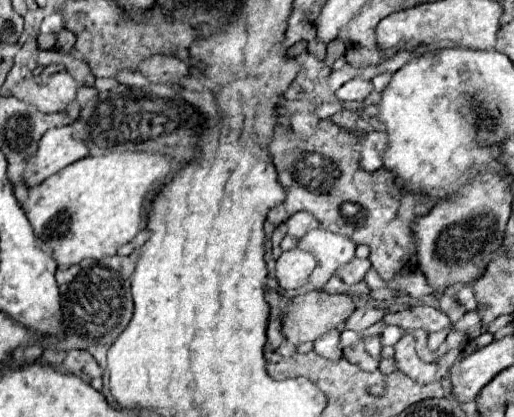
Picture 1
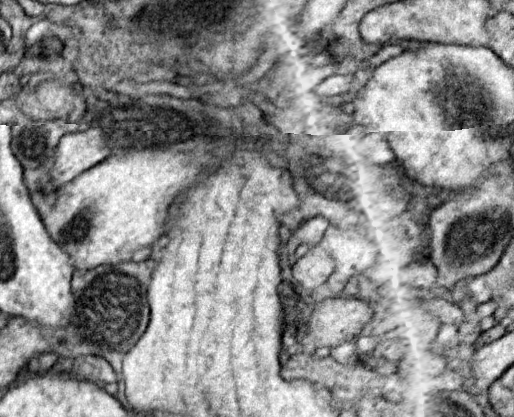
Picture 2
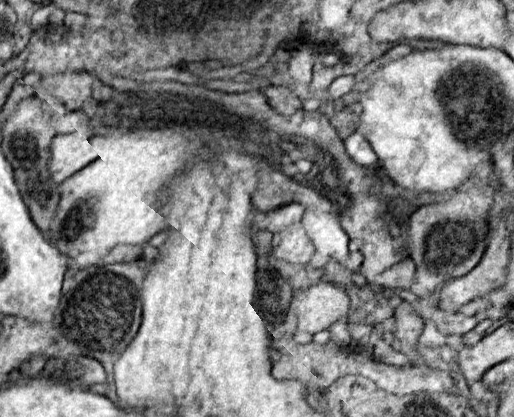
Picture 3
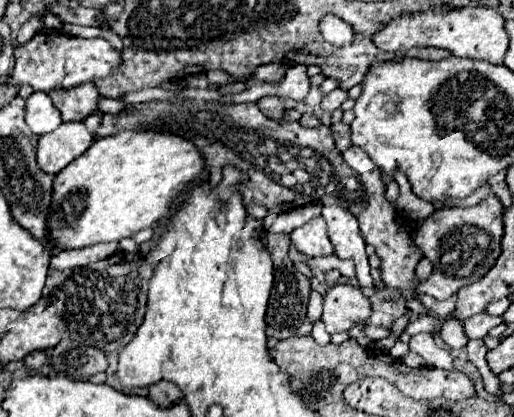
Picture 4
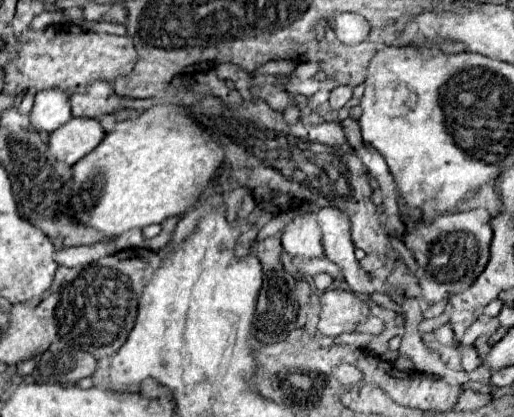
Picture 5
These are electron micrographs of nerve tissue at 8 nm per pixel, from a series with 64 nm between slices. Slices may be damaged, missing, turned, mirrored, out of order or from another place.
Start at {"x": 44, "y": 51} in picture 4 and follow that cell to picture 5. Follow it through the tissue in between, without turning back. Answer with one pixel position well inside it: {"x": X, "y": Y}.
{"x": 64, "y": 57}

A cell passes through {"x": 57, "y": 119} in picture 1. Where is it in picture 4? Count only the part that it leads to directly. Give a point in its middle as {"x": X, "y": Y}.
{"x": 12, "y": 149}

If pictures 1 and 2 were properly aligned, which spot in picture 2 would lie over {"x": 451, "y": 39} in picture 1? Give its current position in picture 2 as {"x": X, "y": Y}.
{"x": 435, "y": 33}

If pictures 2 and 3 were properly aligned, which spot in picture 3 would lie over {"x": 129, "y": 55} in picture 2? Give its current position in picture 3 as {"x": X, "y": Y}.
{"x": 134, "y": 40}

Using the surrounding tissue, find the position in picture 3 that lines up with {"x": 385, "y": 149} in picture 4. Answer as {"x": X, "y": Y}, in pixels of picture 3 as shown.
{"x": 388, "y": 138}

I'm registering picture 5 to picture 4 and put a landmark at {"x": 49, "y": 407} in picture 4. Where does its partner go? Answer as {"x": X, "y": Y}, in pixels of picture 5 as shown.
{"x": 39, "y": 411}

